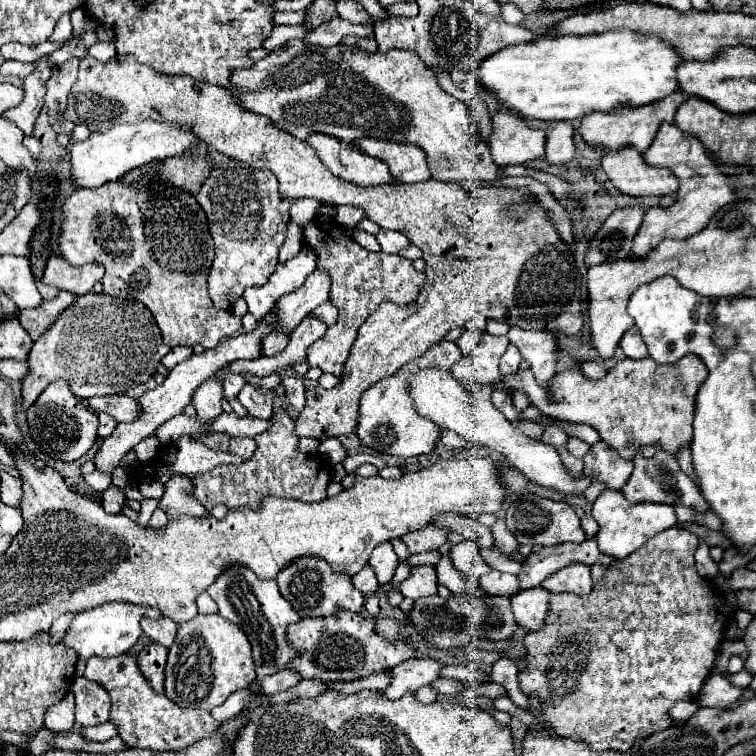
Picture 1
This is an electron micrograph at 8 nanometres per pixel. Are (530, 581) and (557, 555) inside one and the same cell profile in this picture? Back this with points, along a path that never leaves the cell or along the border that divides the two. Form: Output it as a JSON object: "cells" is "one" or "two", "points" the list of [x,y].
{"cells":"one","points":[[540,568]]}

